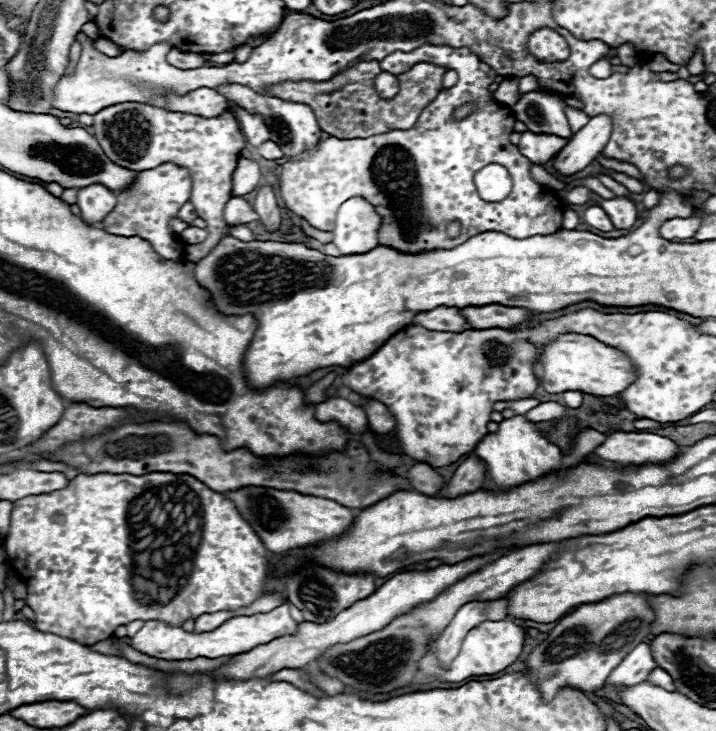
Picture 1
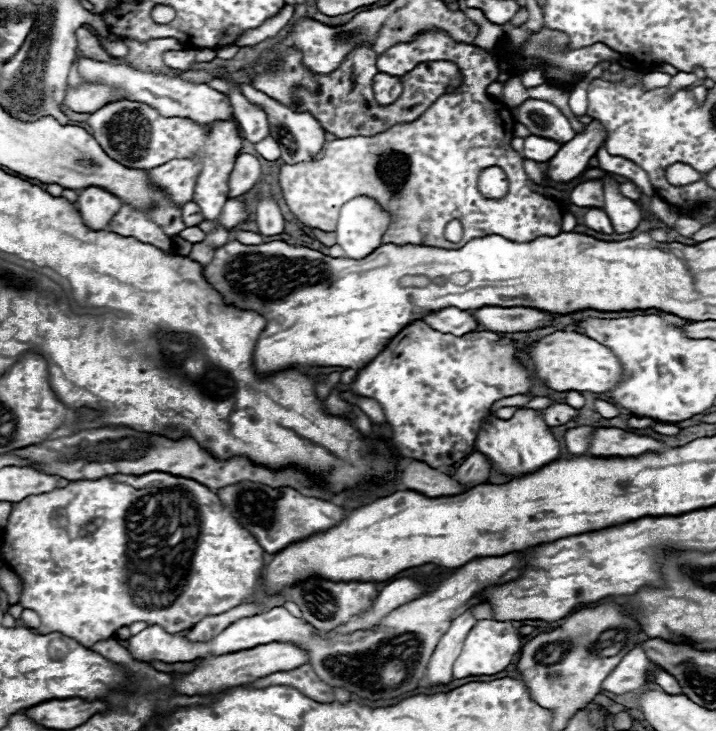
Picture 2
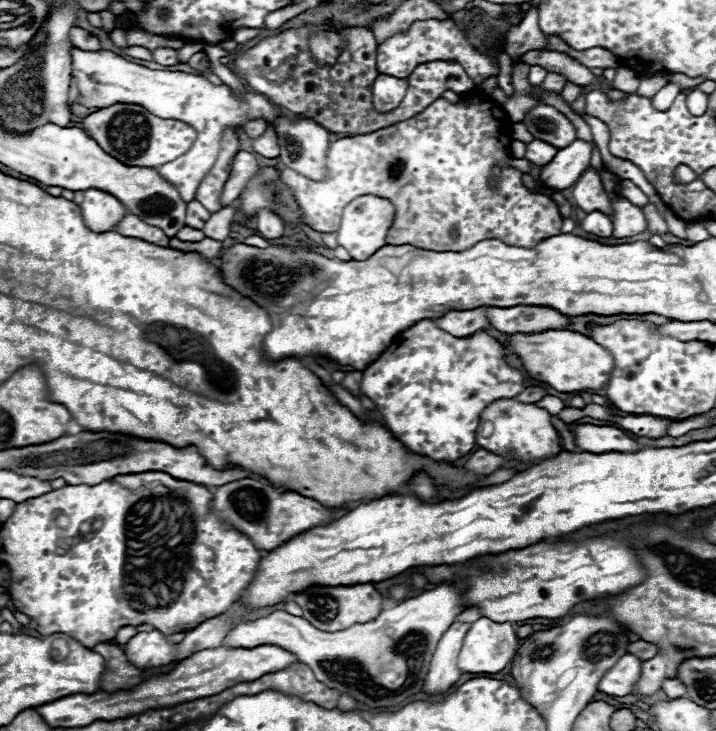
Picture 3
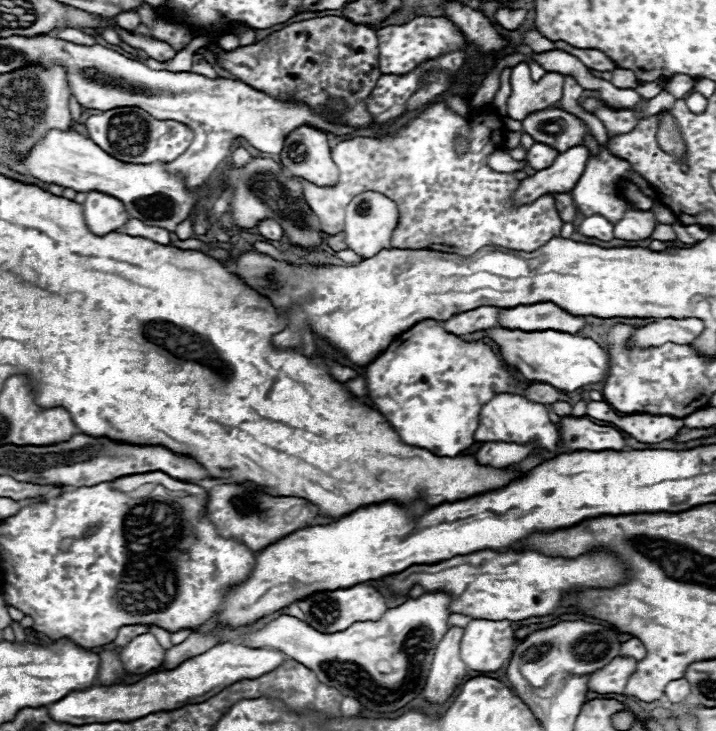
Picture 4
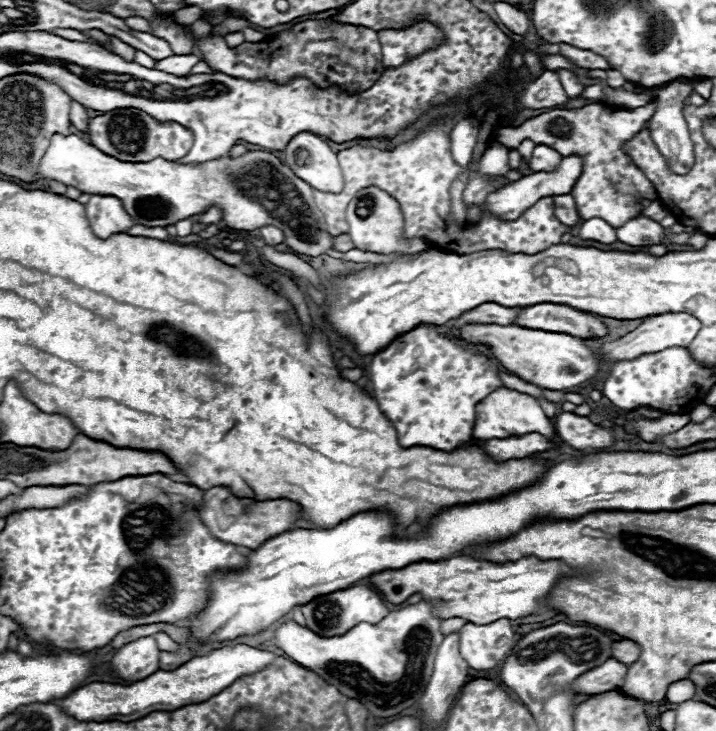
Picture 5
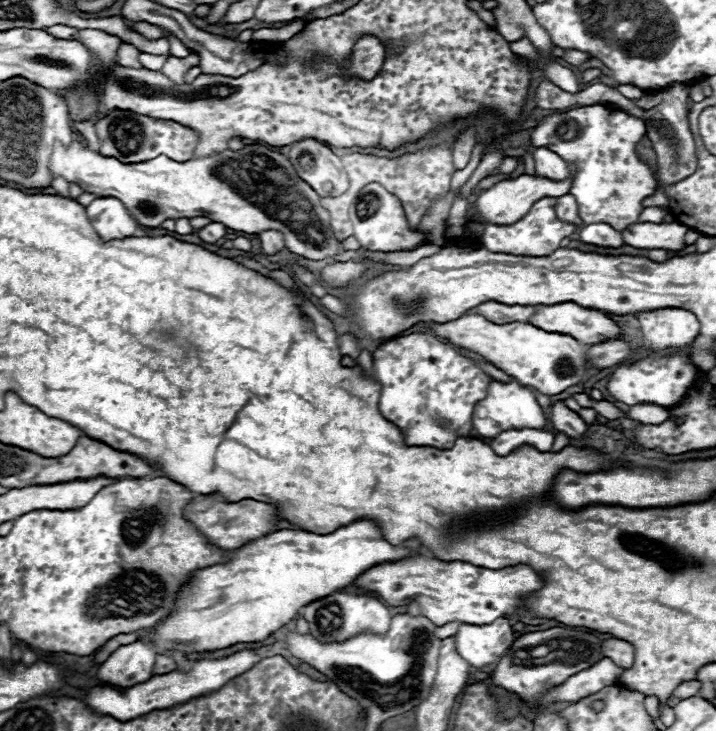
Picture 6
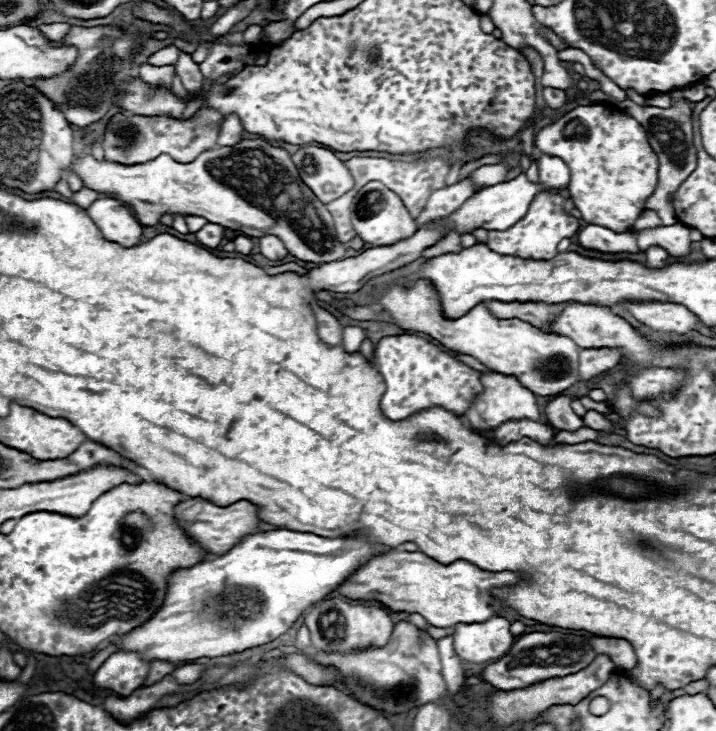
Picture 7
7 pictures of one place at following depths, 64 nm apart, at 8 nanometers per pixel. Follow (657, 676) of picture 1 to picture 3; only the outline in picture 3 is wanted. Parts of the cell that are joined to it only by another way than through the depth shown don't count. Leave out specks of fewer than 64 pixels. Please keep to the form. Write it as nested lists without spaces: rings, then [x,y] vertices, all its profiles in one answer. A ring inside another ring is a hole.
[[[666,678],[662,682],[662,690],[666,692],[668,698],[682,698],[682,696],[686,696],[686,686],[678,678]]]

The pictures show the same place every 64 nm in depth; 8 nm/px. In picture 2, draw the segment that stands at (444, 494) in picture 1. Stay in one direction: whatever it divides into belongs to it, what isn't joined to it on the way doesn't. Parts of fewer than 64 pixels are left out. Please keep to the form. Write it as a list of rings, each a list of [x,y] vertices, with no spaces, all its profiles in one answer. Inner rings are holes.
[[[474,452],[474,454],[470,454],[470,456],[462,462],[462,466],[456,470],[454,478],[456,478],[462,486],[472,488],[472,486],[484,484],[484,482],[490,478],[490,472],[492,472],[490,460],[488,460],[484,454]]]

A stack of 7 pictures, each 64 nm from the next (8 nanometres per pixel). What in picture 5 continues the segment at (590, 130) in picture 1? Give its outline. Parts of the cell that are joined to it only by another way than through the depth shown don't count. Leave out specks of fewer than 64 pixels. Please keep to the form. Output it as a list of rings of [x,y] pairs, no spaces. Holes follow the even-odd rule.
[[[570,154],[570,156],[562,156],[560,166],[554,172],[534,172],[530,176],[522,176],[520,180],[504,186],[502,190],[498,190],[496,194],[490,194],[486,204],[488,210],[492,214],[496,214],[498,218],[504,220],[514,220],[518,218],[526,208],[530,208],[532,204],[536,204],[540,198],[544,196],[558,196],[558,194],[568,194],[572,190],[572,186],[576,184],[576,178],[580,178],[582,174],[582,158],[578,154]]]

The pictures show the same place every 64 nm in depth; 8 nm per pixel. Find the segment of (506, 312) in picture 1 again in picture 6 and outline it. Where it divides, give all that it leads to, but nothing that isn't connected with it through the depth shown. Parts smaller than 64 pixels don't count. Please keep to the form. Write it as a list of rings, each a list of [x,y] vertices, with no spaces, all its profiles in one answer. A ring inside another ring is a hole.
[[[574,302],[538,306],[536,314],[528,320],[532,326],[540,326],[548,332],[568,334],[584,344],[600,344],[604,340],[618,340],[620,328],[598,310],[582,308]]]

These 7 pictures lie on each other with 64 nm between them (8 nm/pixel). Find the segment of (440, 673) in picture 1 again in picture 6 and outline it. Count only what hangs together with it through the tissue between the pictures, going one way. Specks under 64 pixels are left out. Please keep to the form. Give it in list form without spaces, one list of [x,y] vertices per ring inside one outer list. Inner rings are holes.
[[[498,618],[484,626],[462,624],[456,634],[456,650],[470,666],[484,668],[496,664],[514,644],[516,636],[508,618]]]

